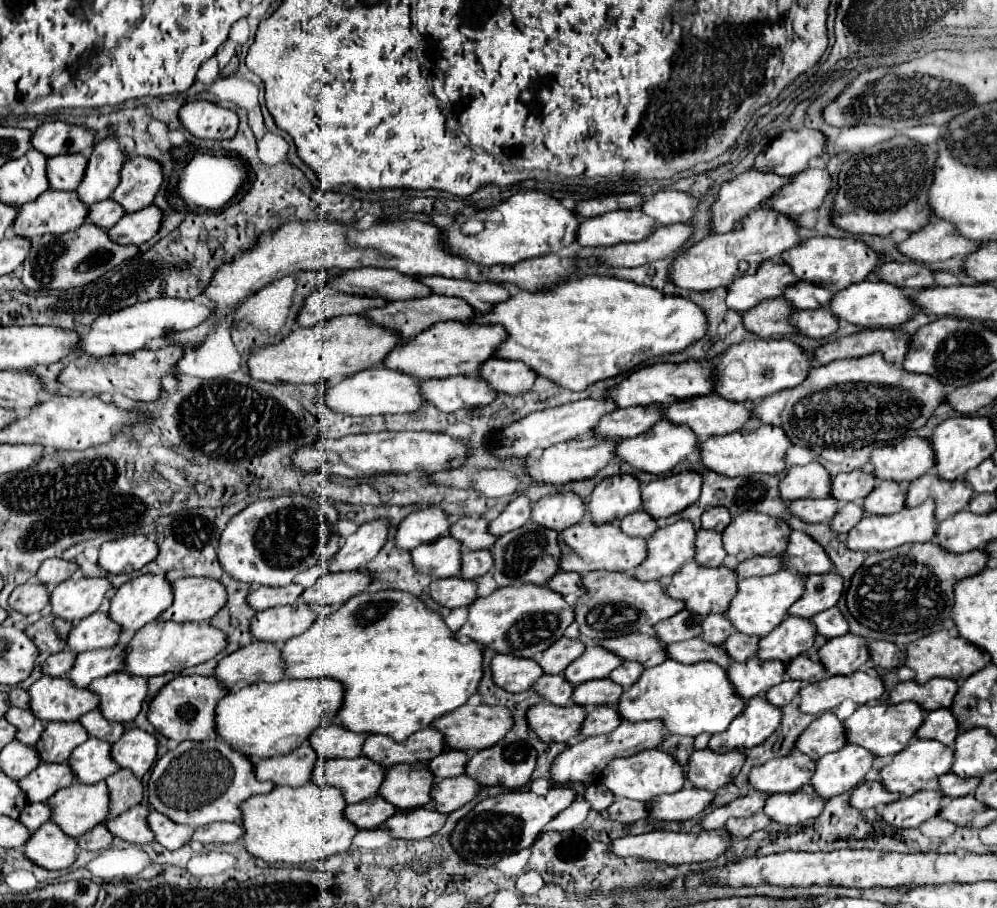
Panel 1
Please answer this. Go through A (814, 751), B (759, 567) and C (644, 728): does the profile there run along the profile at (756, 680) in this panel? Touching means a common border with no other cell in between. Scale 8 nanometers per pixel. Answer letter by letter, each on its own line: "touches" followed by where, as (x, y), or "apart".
A: apart
B: apart
C: apart

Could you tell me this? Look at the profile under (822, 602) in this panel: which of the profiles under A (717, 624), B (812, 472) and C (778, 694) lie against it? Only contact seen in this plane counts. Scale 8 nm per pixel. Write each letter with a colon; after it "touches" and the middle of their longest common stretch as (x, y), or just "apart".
A: apart
B: apart
C: apart

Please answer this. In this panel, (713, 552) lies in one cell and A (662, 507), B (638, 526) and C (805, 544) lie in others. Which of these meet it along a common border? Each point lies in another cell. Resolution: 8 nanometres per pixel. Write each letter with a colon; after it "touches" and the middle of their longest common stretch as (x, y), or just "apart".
A: apart
B: apart
C: apart

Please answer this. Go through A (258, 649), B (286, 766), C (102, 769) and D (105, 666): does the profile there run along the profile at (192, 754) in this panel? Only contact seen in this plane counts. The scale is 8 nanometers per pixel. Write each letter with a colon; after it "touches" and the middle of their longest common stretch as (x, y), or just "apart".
A: apart
B: touches (259, 779)
C: apart
D: apart

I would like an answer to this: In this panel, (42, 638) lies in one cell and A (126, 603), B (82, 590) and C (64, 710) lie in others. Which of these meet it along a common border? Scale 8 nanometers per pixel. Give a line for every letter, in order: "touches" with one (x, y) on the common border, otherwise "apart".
A: apart
B: touches (62, 619)
C: apart

